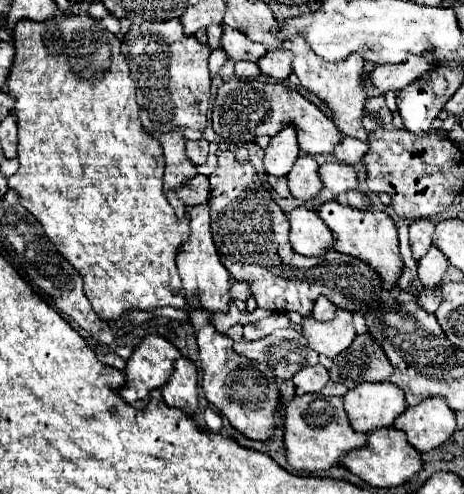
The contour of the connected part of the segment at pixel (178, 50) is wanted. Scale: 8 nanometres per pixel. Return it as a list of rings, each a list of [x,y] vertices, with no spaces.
[[[179,19],[131,25],[121,47],[131,69],[131,79],[137,85],[137,103],[141,107],[141,123],[147,127],[145,131],[187,127],[185,139],[201,139],[211,99],[211,73],[207,67],[211,47],[197,37],[185,35]]]

